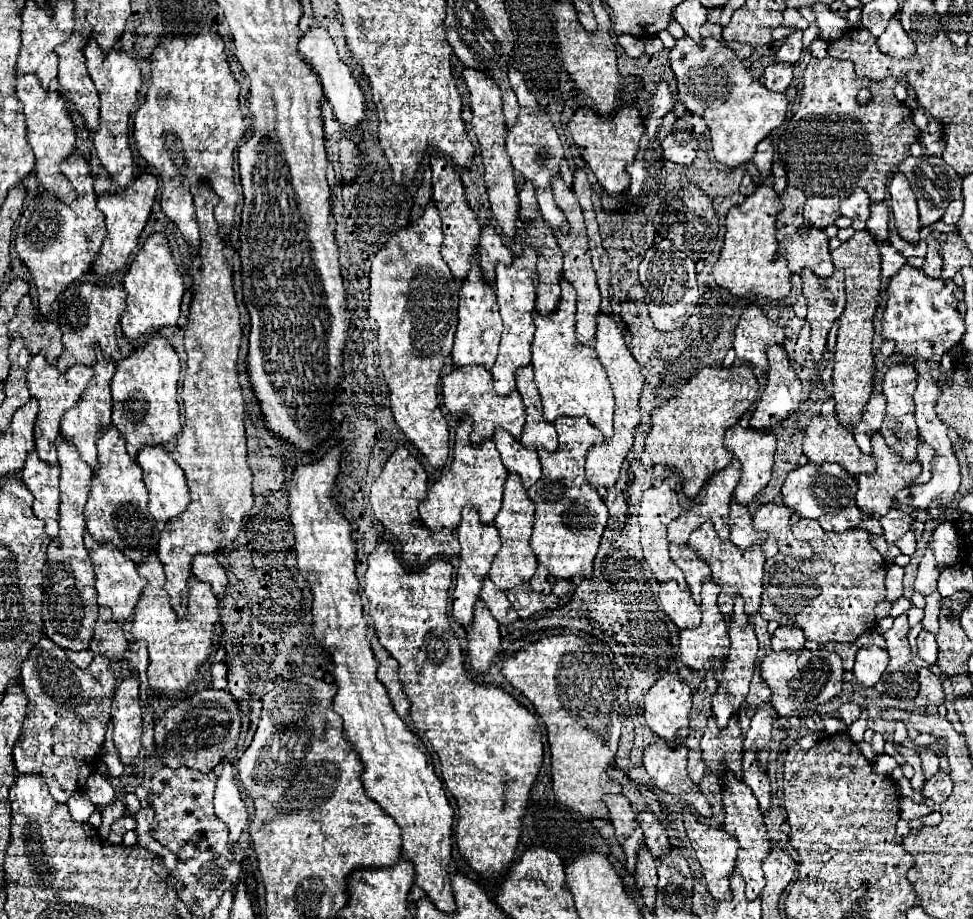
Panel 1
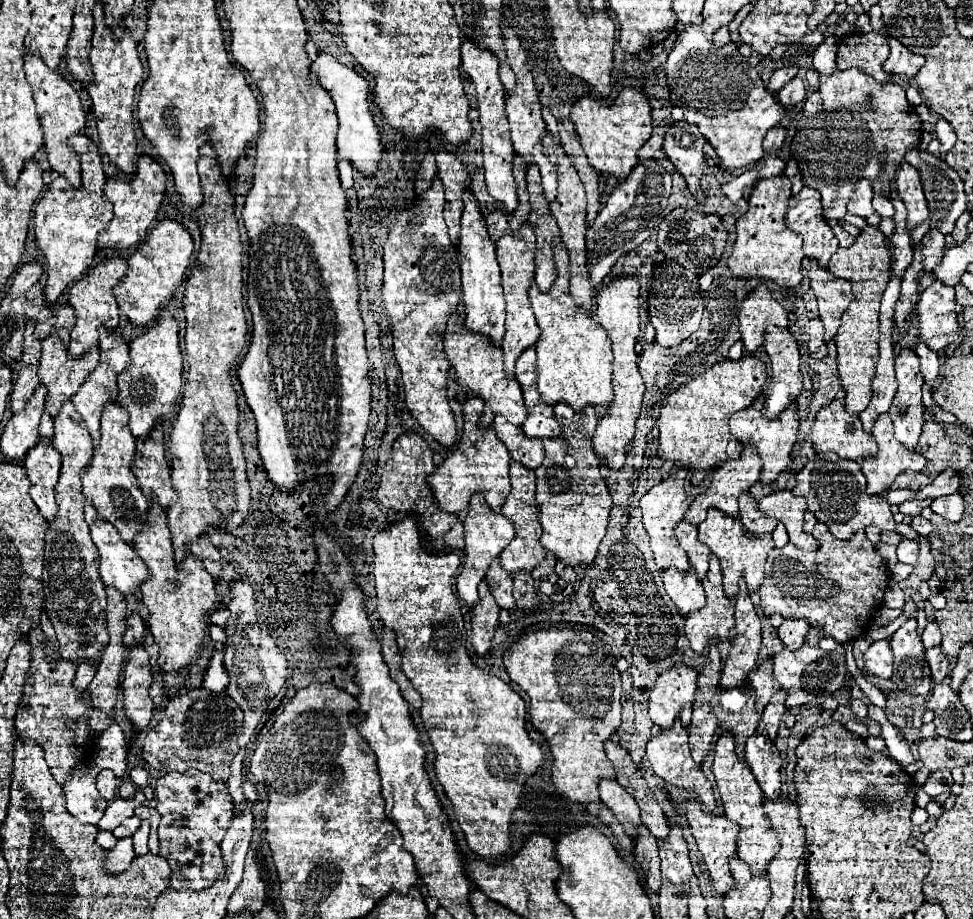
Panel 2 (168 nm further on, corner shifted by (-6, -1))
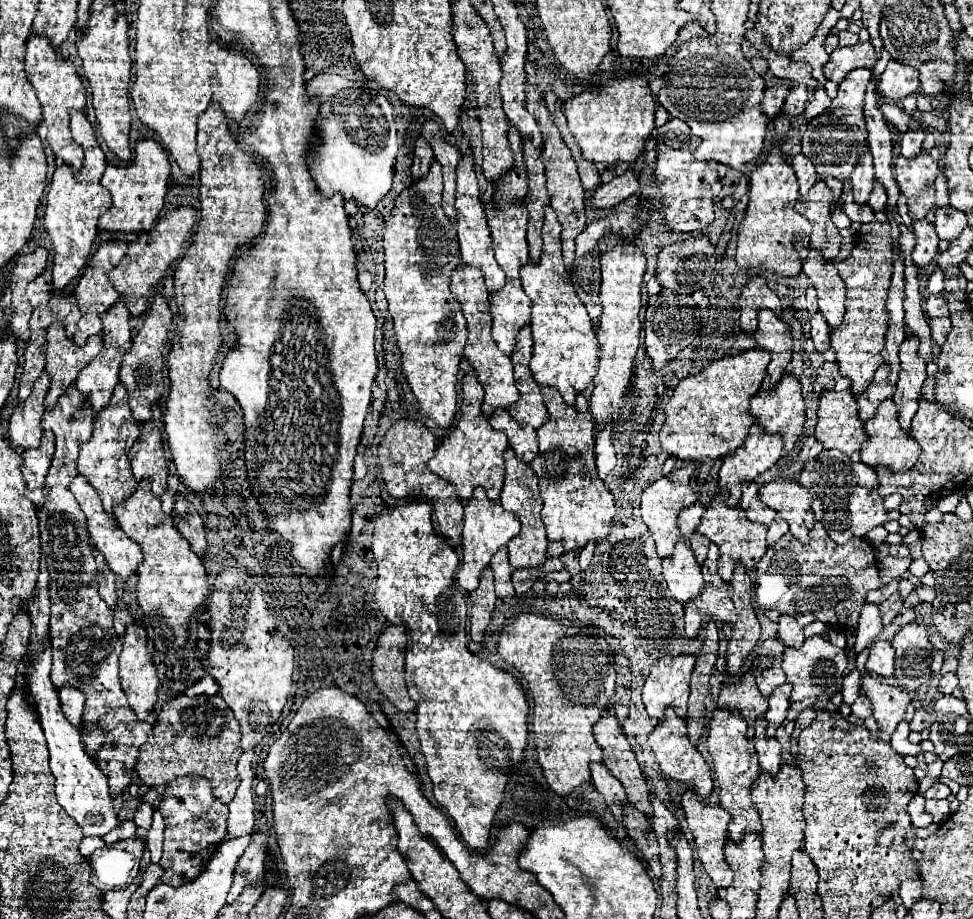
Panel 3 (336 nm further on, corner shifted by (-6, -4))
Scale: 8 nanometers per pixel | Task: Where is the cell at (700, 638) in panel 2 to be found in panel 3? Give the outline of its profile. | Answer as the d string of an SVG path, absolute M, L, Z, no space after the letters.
M710 543L708 557L702 563L704 569L704 591L686 605L686 635L696 637L702 625L708 619L724 621L724 623L734 623L736 621L736 611L730 599L730 585L718 577L716 571L718 563L718 547Z

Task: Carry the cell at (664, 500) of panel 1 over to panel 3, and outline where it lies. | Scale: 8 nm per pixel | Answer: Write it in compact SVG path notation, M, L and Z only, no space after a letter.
M686 465L686 467L680 467L664 477L660 477L658 481L650 483L646 487L646 493L642 493L642 509L646 511L644 513L644 521L646 525L650 525L650 533L656 541L656 549L658 549L658 555L660 557L670 557L672 551L674 551L674 545L678 539L684 539L682 533L678 531L678 525L676 525L676 517L680 513L680 509L692 505L696 501L696 493L690 489L690 477L694 473L694 467L692 465Z

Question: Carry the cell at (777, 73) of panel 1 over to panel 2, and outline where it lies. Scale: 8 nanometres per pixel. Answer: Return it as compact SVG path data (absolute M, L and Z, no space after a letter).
M792 78L782 90L778 90L778 100L784 104L784 106L792 106L792 104L798 104L804 100L804 94L806 94L806 88L804 88L804 82L800 78Z

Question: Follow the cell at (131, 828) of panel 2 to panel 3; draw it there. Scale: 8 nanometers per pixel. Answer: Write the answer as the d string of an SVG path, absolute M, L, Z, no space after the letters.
M122 821L118 827L114 827L110 833L106 833L106 837L102 837L102 839L104 839L104 843L108 845L108 843L116 843L116 841L128 839L128 837L132 837L134 833L136 833L134 821Z

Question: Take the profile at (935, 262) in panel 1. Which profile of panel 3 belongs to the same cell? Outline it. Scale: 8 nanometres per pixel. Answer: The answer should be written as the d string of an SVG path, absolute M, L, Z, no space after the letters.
M922 219L922 221L912 221L912 231L916 235L916 247L912 251L912 259L914 263L924 269L928 267L934 257L938 255L938 235L936 235L936 229L934 225L928 221L928 219Z

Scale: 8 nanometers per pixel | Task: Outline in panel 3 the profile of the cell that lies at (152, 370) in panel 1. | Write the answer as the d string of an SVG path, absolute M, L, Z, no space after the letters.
M154 295L150 301L148 317L144 319L140 331L132 339L130 351L124 355L122 367L120 367L120 381L126 385L130 395L130 409L136 417L136 421L148 421L152 415L152 403L156 403L164 393L164 363L168 355L170 345L170 327L172 327L172 313L164 301L162 295Z

